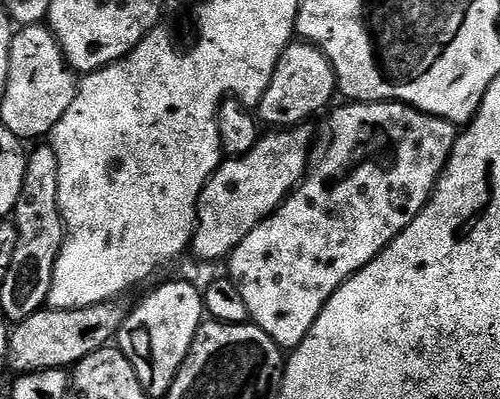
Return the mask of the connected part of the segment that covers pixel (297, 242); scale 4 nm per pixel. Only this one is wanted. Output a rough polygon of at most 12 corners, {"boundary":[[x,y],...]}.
{"boundary":[[349,101],[227,260],[298,347],[428,205],[458,124]]}

